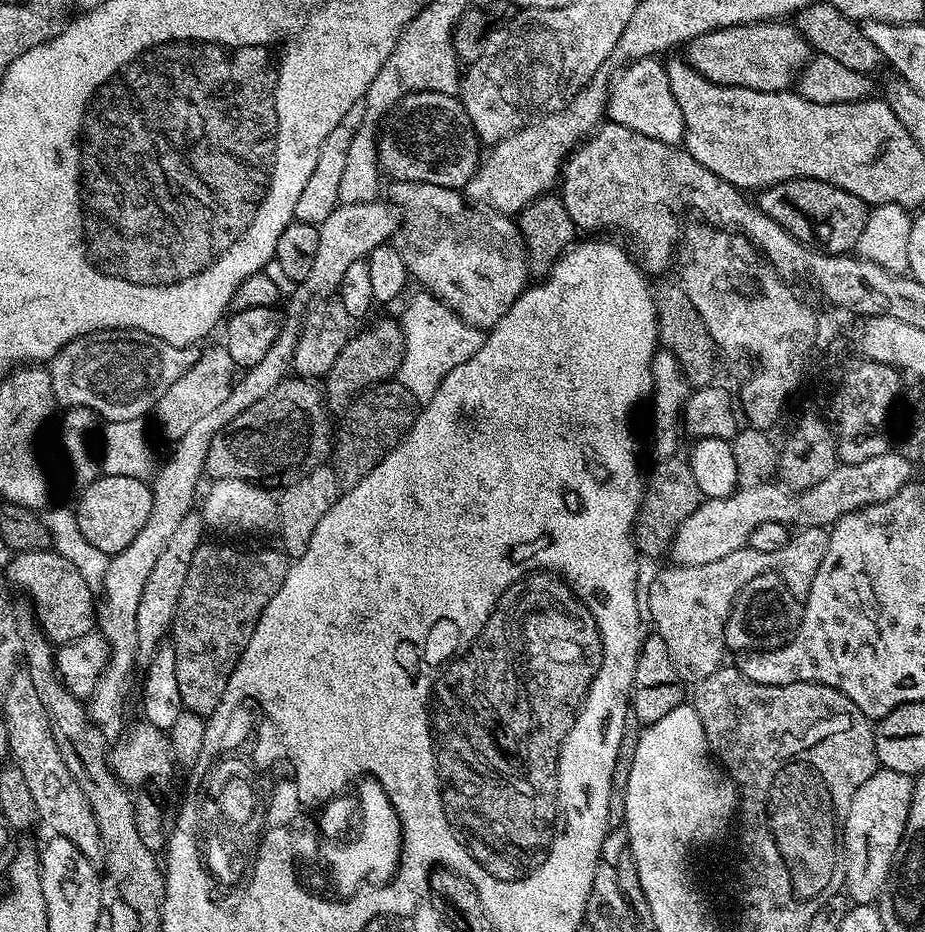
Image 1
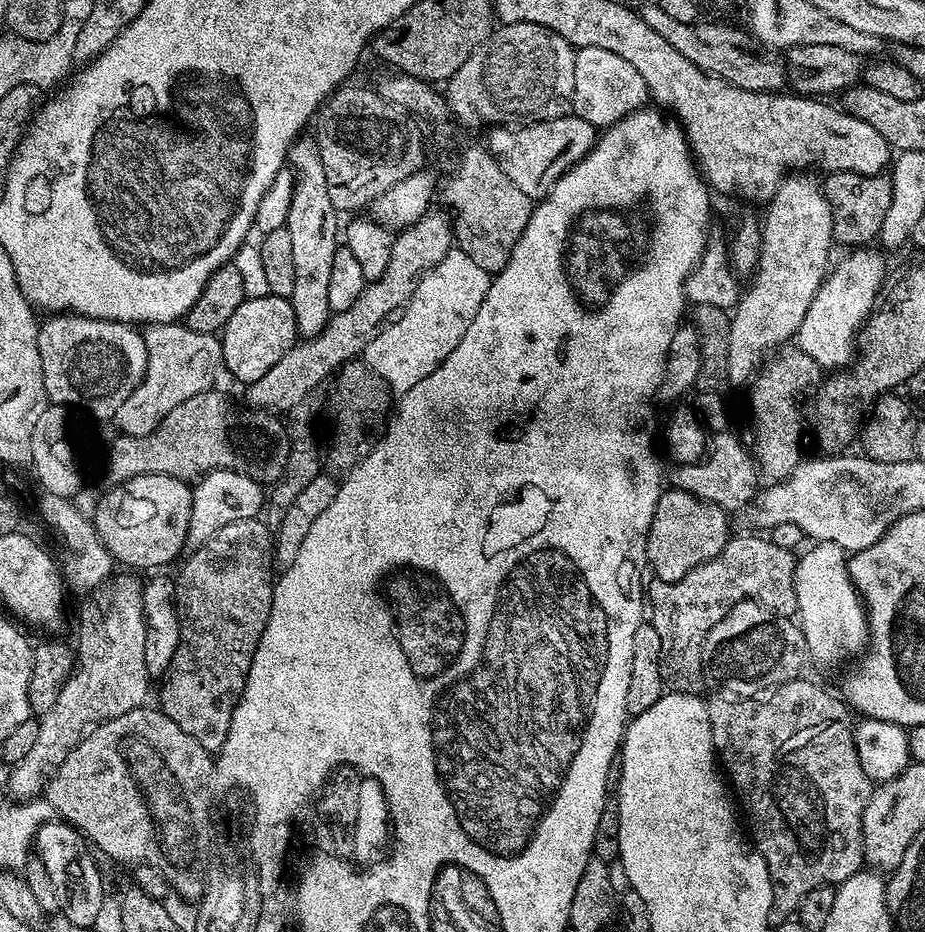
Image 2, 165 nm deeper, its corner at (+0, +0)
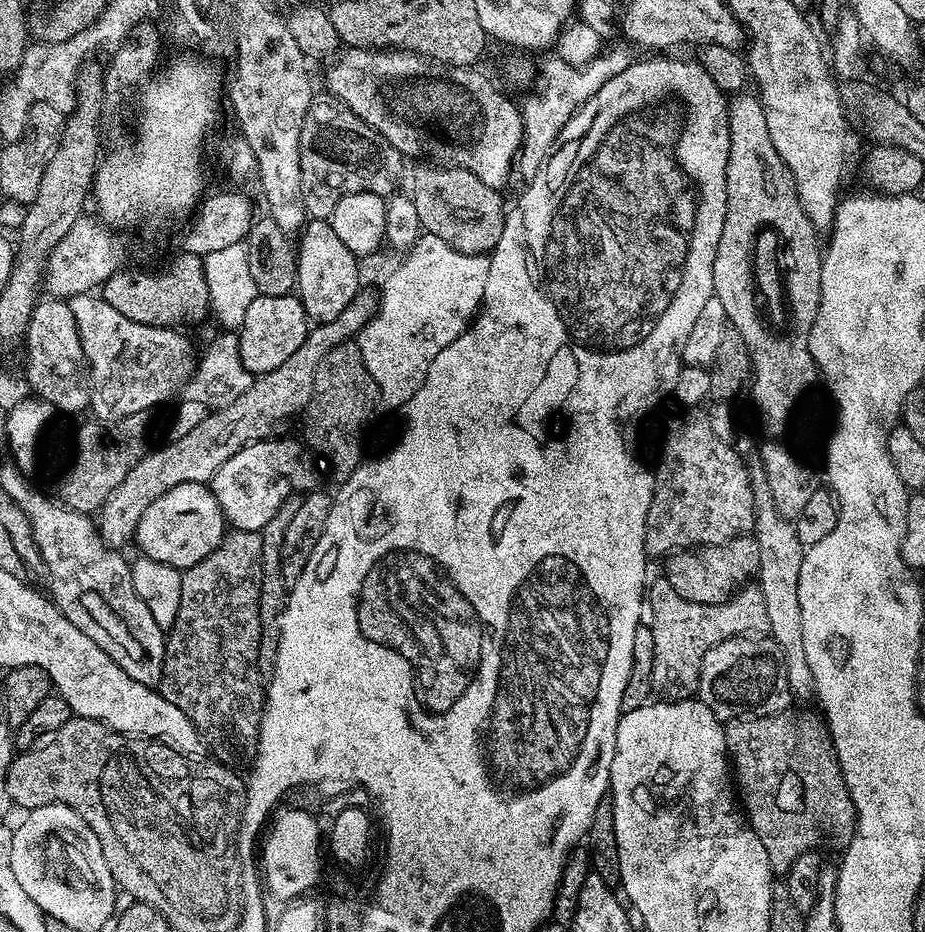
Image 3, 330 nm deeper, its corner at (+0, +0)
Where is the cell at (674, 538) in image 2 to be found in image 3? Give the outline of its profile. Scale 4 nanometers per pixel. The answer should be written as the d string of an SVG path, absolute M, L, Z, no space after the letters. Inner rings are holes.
M755 535L736 536L724 544L709 544L691 550L680 550L667 557L666 579L674 586L674 594L686 598L686 602L721 604L729 600L733 592L745 587L748 580L760 570L760 551Z

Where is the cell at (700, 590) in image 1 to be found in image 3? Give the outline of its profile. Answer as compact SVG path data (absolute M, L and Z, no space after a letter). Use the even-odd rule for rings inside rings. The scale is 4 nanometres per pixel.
M666 578L654 580L646 592L646 608L652 611L650 627L654 634L652 692L660 695L657 697L661 701L690 700L697 695L700 667L708 652L719 649L725 642L768 632L766 598L762 598L759 586L745 586L721 604L703 604L686 602L686 598L674 594L674 586Z

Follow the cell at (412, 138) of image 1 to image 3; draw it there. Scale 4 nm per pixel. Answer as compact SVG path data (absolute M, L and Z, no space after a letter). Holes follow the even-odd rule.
M327 90L321 93L313 95L302 122L302 202L311 219L331 221L334 206L346 194L369 192L387 197L395 193L406 160L385 136L358 118L346 102Z

